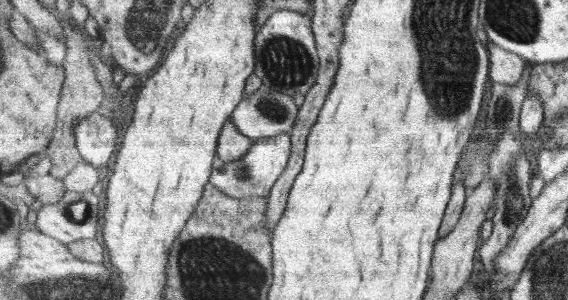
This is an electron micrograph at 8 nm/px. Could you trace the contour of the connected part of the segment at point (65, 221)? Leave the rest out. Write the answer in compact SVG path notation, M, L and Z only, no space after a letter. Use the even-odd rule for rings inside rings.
M92 191L66 192L56 204L44 205L36 214L35 228L67 245L98 234L100 200Z

